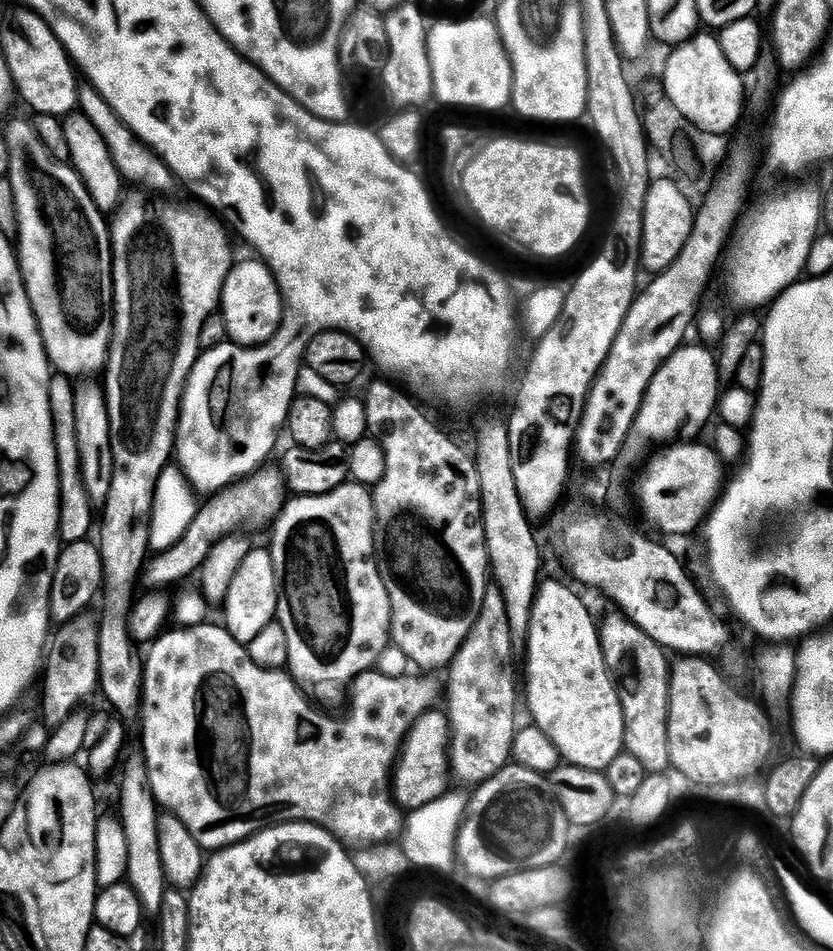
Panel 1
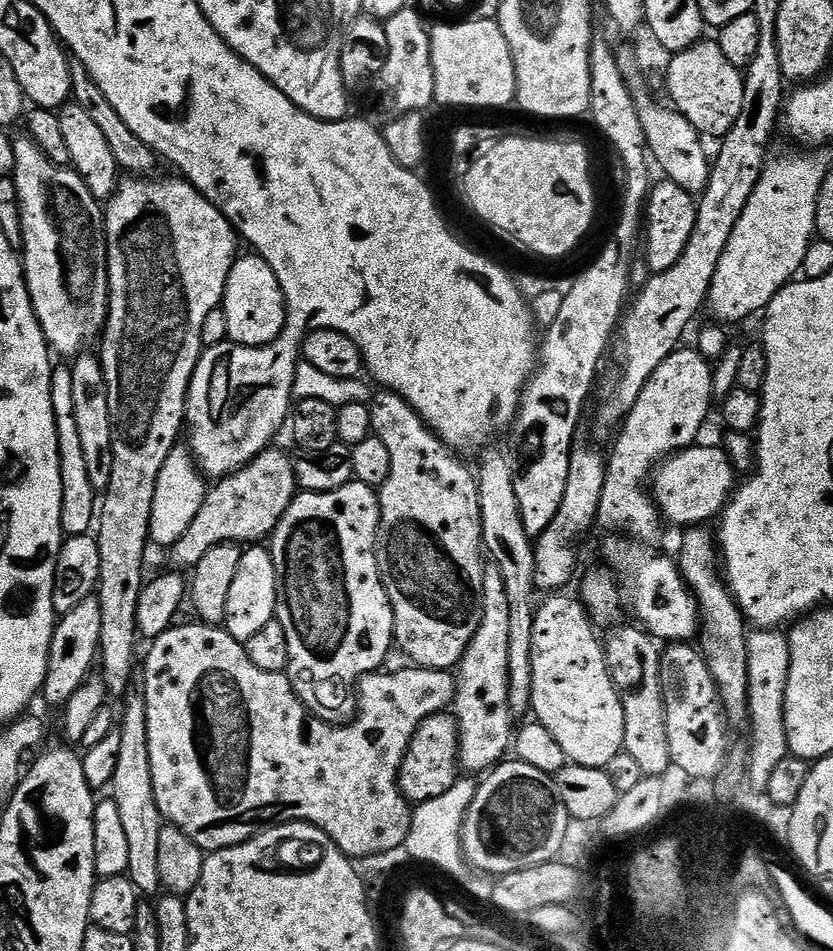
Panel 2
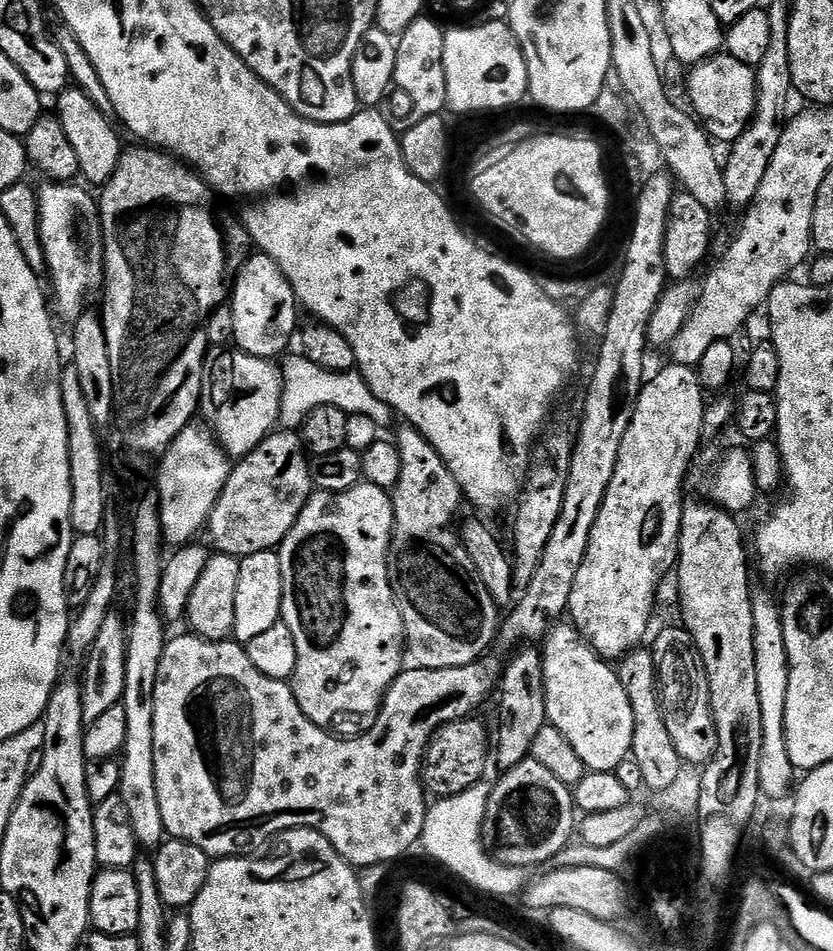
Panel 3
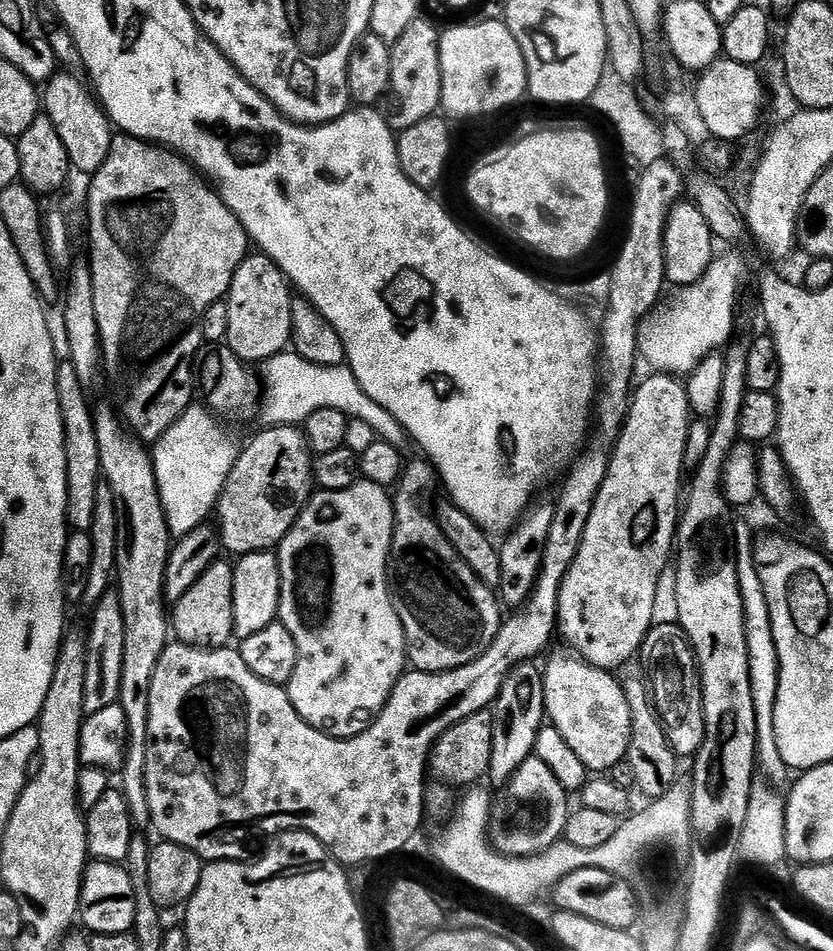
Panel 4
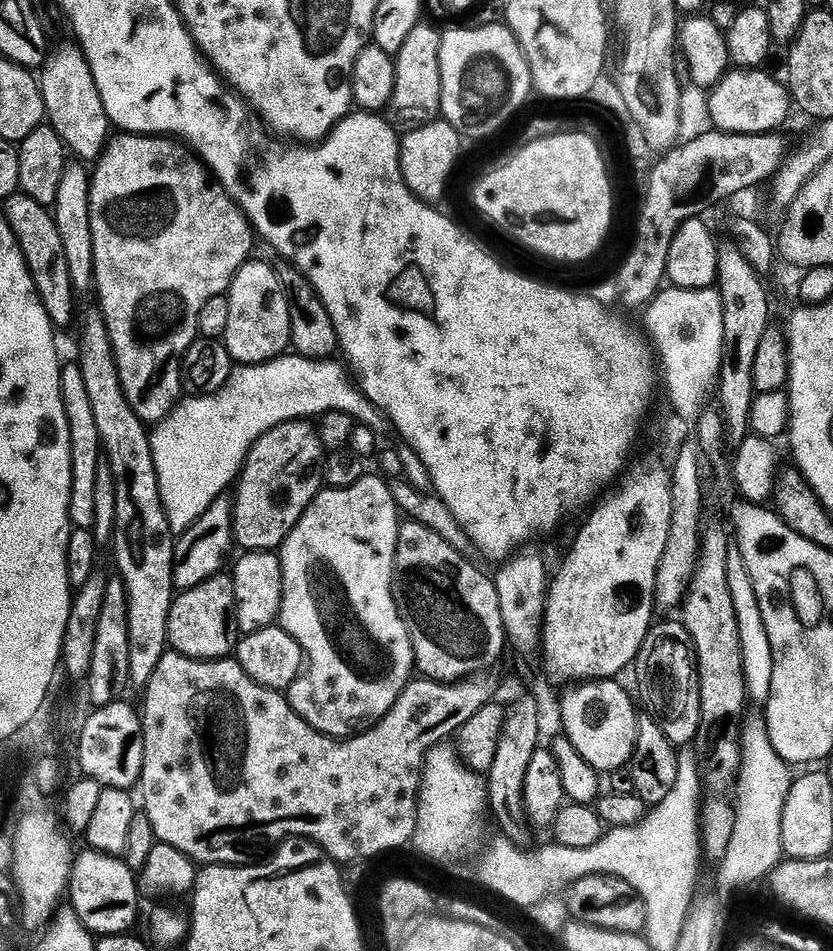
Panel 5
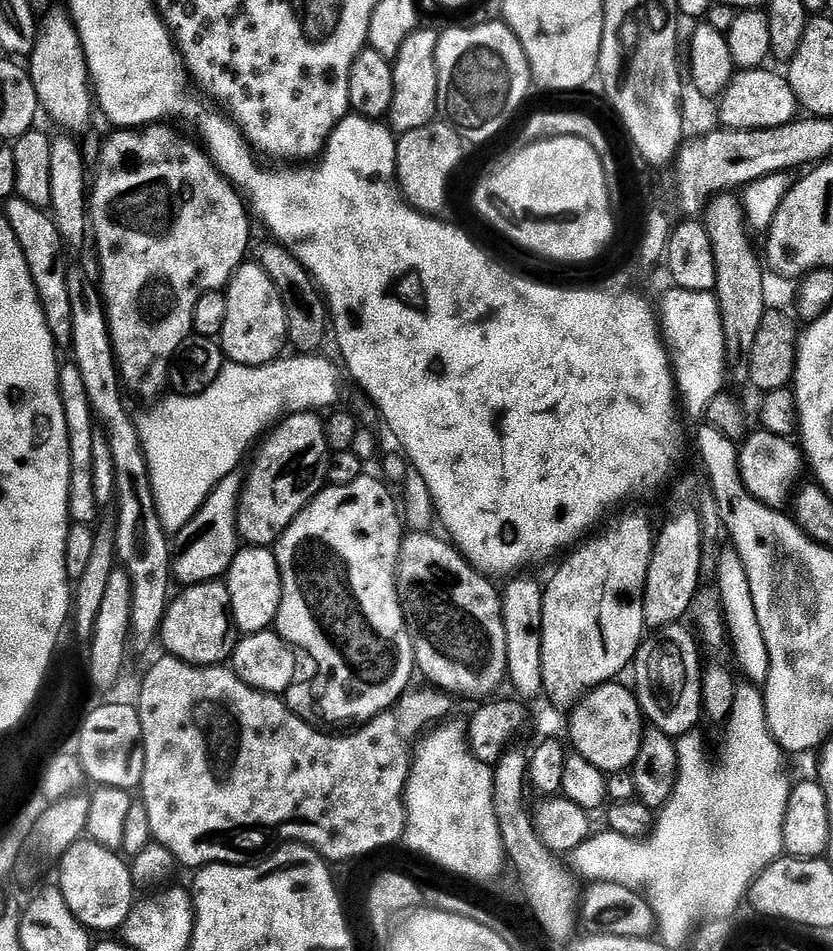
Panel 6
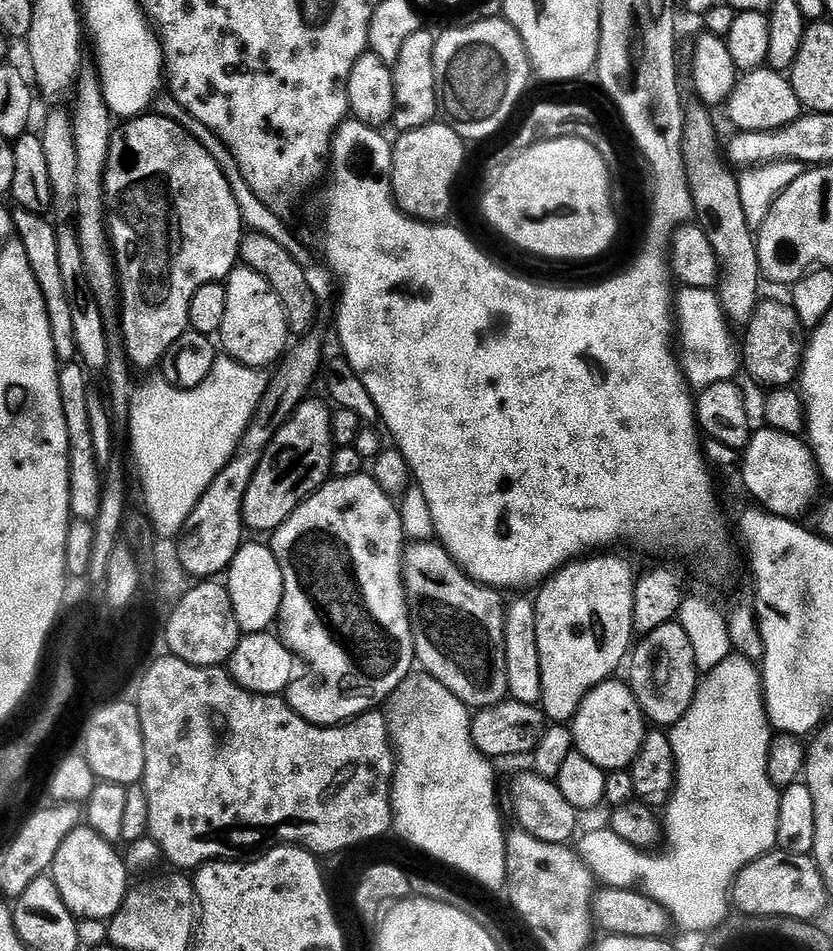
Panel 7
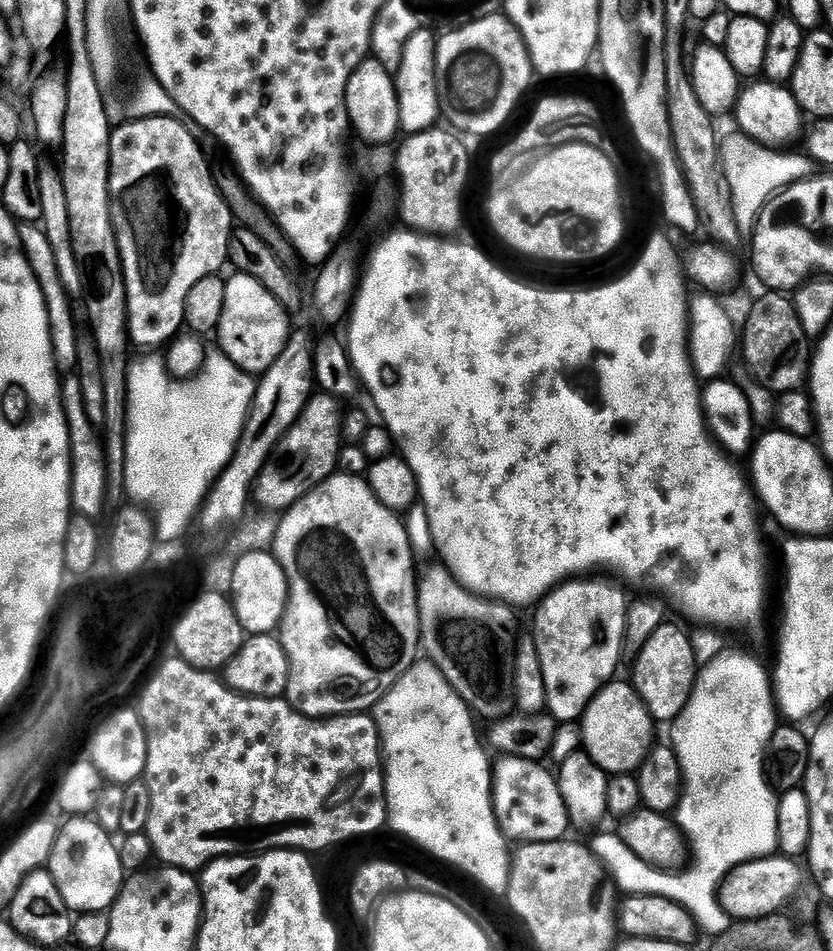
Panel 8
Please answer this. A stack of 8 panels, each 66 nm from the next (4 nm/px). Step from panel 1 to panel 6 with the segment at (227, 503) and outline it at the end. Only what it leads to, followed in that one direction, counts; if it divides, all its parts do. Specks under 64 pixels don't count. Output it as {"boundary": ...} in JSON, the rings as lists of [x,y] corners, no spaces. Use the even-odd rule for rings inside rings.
{"boundary":[[[315,411],[285,415],[263,437],[255,452],[251,457],[252,469],[244,476],[236,526],[245,545],[272,546],[290,522],[294,522],[299,512],[325,487],[325,464],[330,453],[323,419]]]}

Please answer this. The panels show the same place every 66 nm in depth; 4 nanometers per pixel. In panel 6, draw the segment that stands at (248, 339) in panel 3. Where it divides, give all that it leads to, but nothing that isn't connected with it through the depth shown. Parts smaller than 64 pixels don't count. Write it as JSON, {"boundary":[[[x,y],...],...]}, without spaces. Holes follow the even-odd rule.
{"boundary":[[[245,262],[236,269],[232,279],[229,280],[226,289],[228,301],[226,302],[226,326],[222,326],[218,337],[219,347],[225,357],[233,364],[245,364],[246,366],[262,366],[270,364],[274,360],[281,359],[283,348],[288,344],[288,323],[286,322],[286,310],[274,282],[262,270],[259,263]]]}

